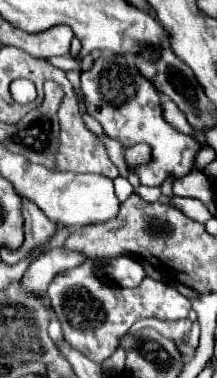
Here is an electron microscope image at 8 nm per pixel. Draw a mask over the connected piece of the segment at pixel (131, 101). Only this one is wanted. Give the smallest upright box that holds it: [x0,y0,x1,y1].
[81,53,199,187]

